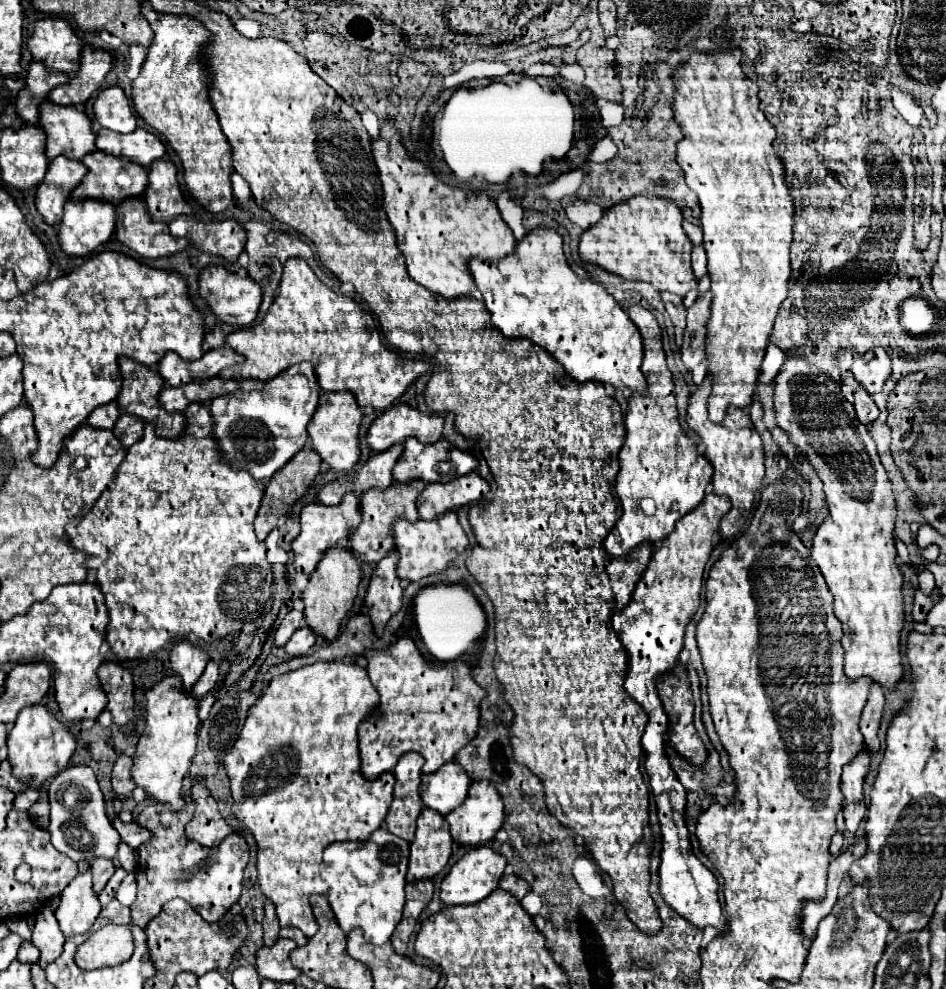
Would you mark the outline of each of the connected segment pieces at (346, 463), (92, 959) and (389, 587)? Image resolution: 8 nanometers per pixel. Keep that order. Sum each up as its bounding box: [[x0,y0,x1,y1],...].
[[309,392,361,470],[75,924,133,970],[365,552,403,636]]

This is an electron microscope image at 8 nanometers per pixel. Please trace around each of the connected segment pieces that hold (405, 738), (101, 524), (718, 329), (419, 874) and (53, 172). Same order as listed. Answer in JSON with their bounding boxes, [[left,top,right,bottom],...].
[[359,638,487,780],[71,402,273,660],[673,48,795,422],[407,808,453,882],[35,158,87,226]]

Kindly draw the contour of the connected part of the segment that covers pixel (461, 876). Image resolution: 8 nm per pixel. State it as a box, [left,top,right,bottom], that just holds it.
[441,846,507,906]

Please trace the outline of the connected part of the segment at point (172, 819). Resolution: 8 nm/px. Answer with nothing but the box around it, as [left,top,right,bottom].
[131,804,249,928]

